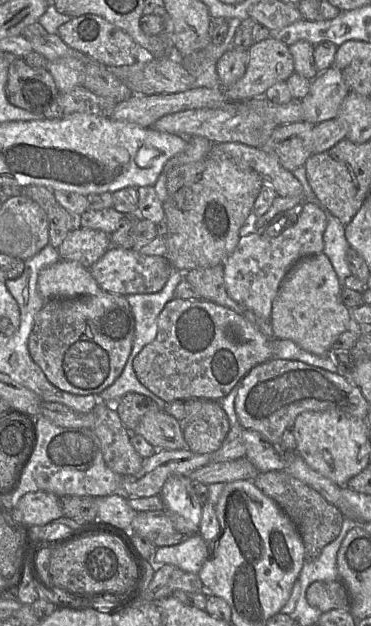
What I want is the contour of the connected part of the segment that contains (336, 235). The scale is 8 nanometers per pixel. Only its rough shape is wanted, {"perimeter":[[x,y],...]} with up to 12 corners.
{"perimeter":[[319,199],[327,226],[323,253],[330,260],[343,286],[352,275],[346,260],[350,245],[345,226]]}

